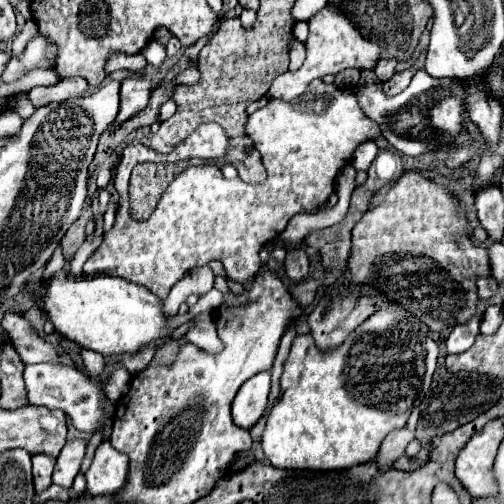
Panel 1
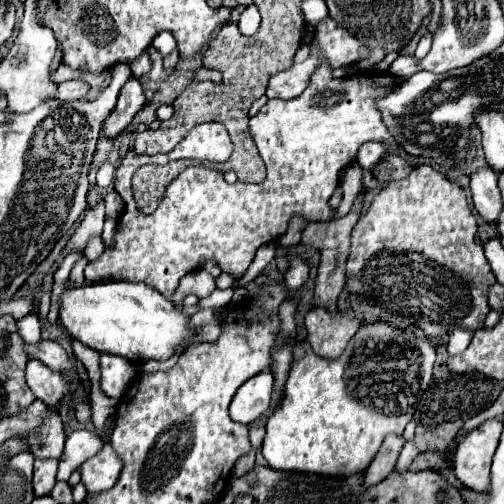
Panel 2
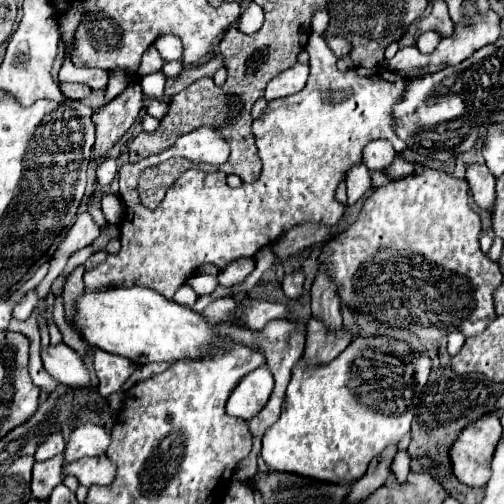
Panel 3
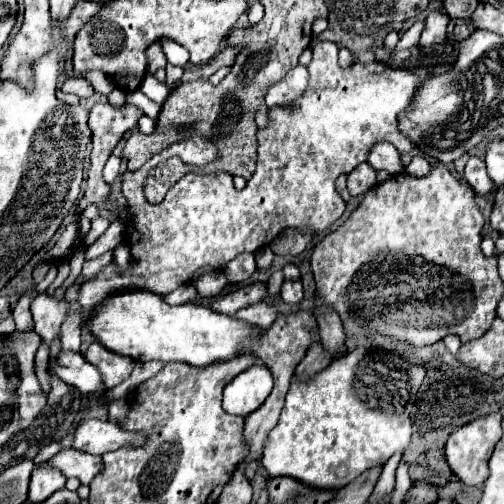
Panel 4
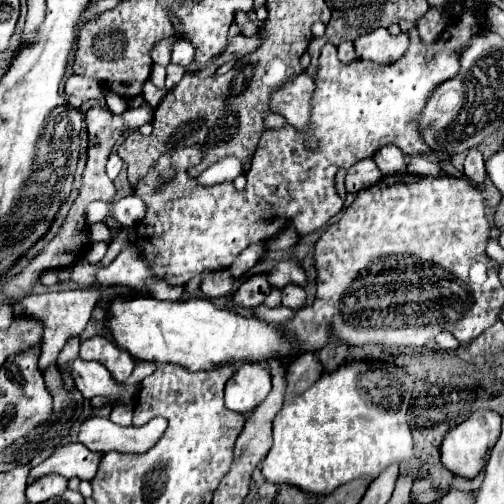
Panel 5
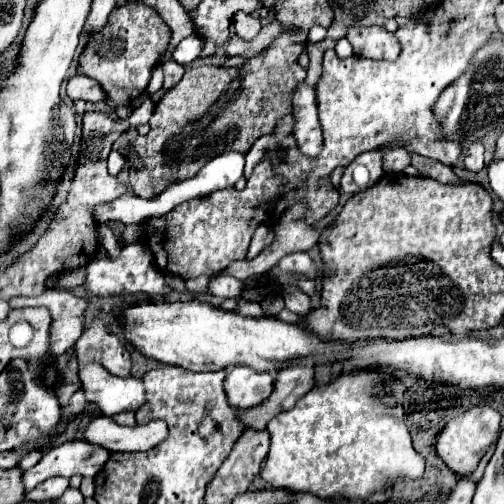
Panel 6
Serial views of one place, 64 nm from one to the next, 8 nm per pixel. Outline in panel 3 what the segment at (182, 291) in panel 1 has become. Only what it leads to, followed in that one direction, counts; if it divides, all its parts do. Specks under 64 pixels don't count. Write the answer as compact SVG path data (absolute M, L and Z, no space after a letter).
M210 274L190 276L190 278L186 280L186 284L188 284L188 286L192 286L192 288L194 288L194 292L196 292L198 296L208 296L208 294L212 294L212 292L216 290L216 286L218 286L216 278L214 278L214 276L210 276Z

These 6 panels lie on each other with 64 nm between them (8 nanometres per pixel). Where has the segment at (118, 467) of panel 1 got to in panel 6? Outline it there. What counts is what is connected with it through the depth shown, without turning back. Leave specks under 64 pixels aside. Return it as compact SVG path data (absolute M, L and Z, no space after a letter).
M84 440L66 442L46 452L36 466L24 472L24 488L32 490L36 484L52 476L64 476L64 478L70 478L74 474L96 476L106 460L108 460L108 450L100 446L86 444Z

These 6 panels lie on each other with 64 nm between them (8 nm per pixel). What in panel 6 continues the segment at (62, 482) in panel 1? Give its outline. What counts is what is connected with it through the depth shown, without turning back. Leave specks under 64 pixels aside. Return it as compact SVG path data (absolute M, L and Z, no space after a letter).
M96 416L84 428L84 440L98 444L108 452L146 452L160 444L168 434L164 420L152 420L144 426L120 426L108 416Z

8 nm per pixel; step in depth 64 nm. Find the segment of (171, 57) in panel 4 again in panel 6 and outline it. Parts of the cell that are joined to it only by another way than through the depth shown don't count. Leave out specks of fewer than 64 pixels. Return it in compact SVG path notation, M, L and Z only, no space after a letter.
M188 36L188 38L184 38L184 40L176 46L172 58L174 58L178 64L186 66L186 64L190 64L192 60L196 60L196 58L200 56L202 48L204 48L204 46L202 46L202 40L198 40L198 36Z

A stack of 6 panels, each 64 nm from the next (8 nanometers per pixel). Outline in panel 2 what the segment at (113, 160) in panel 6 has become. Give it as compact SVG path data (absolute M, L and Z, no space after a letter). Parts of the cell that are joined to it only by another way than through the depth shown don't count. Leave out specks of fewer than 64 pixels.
M104 162L96 174L96 186L108 188L114 182L114 166L110 162Z

